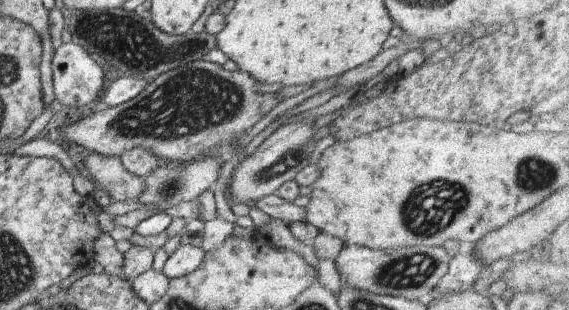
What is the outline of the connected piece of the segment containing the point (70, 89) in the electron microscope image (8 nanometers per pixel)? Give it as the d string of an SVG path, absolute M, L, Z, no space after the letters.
M71 42L62 44L53 51L51 56L51 72L52 72L52 86L54 99L58 104L64 108L74 108L76 111L83 106L89 106L89 103L99 100L103 91L101 88L104 80L106 67L99 66L87 54L81 46L72 44Z

